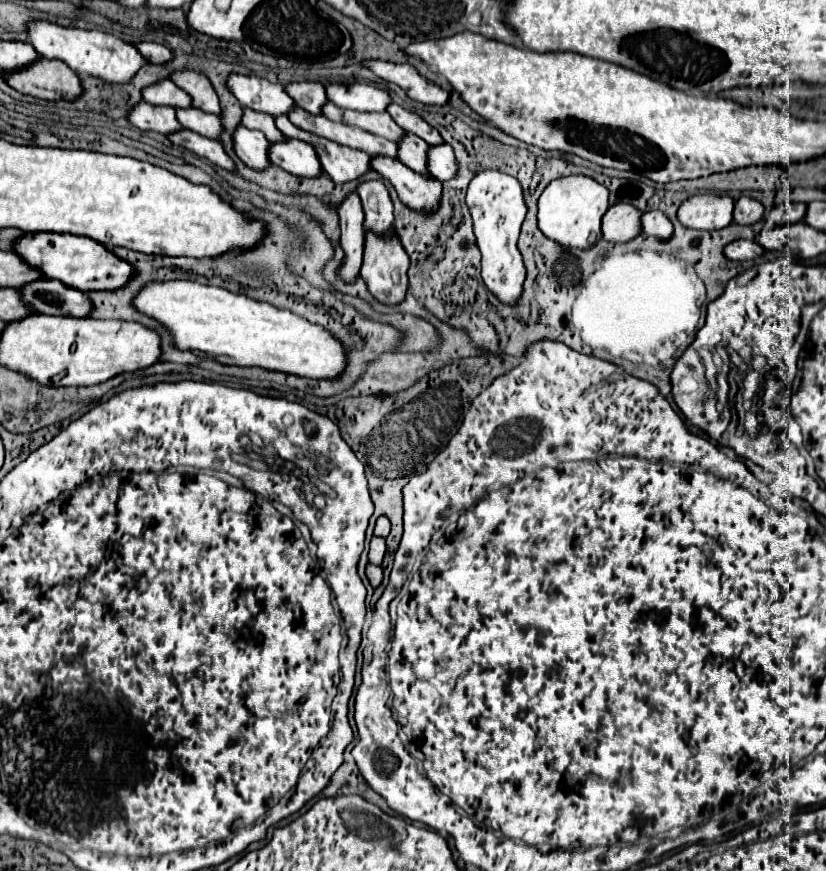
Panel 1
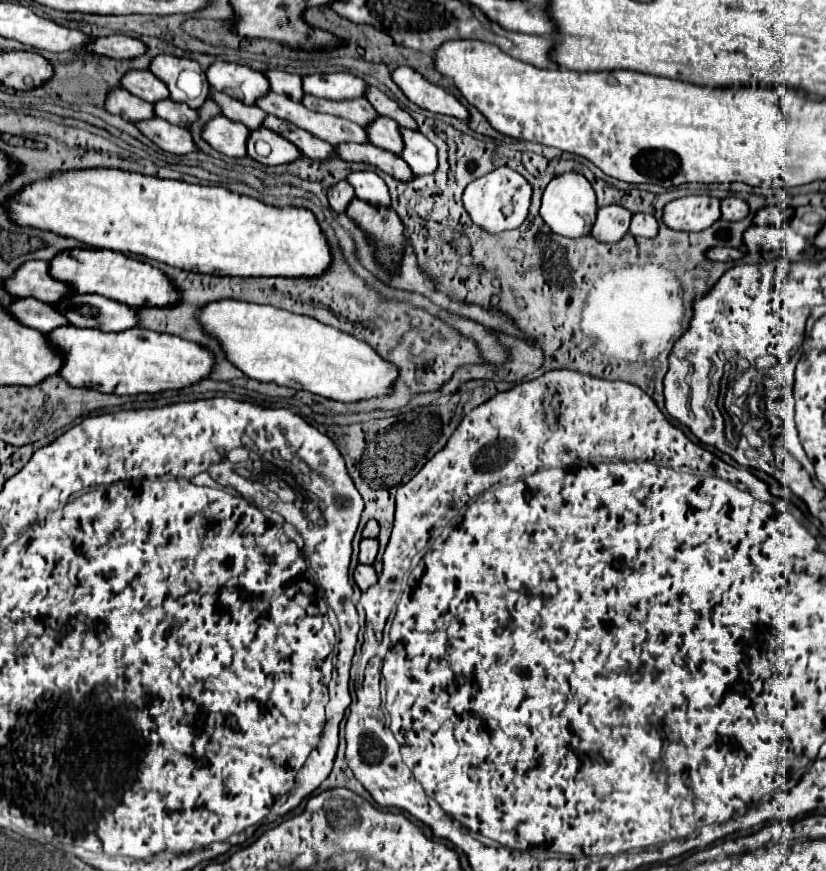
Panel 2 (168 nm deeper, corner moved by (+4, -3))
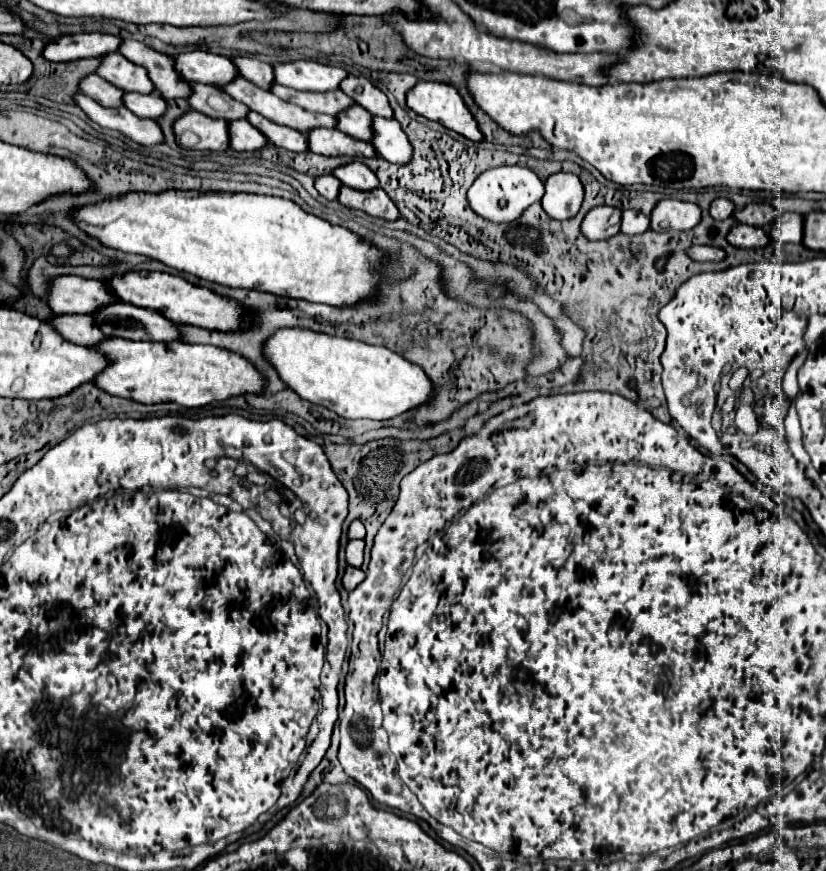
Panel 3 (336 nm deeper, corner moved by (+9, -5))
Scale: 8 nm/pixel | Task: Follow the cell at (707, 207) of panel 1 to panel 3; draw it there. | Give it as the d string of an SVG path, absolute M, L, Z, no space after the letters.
M661 200L651 212L651 228L655 232L685 232L699 224L701 208L693 202L681 200Z

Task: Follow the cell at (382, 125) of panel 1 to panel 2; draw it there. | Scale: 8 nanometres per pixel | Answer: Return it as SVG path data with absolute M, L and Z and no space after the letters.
M304 94L302 104L314 112L326 112L332 116L340 116L346 120L352 120L356 124L360 124L362 128L372 122L378 112L372 108L372 104L366 98L356 98L350 102L332 102L332 100L324 100L324 98L314 98L310 94Z

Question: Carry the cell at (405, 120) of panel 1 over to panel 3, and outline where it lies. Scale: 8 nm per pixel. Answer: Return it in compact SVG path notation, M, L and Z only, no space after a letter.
M349 74L349 78L343 80L343 86L339 86L339 88L347 96L351 96L355 100L355 104L363 106L373 116L393 118L393 110L391 110L391 106L387 102L387 96L377 86L373 86L365 76Z

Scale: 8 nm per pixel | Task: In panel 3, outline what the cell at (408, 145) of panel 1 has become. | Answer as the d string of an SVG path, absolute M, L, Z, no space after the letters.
M351 106L351 110L343 112L337 116L339 120L339 130L345 132L347 136L355 138L355 140L363 140L363 142L369 142L373 138L373 128L371 128L371 120L373 116L361 108L361 106Z

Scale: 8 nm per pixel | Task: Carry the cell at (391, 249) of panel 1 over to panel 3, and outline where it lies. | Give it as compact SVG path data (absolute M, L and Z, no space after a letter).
M341 186L339 202L343 206L347 206L347 208L363 210L369 216L377 216L377 218L385 218L385 220L401 218L399 210L395 208L391 198L381 188L369 190L369 192L361 192L361 190L353 190L349 186Z

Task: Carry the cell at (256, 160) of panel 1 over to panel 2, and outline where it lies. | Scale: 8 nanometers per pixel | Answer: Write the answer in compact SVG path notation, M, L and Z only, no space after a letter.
M224 116L212 118L202 130L202 138L214 150L218 150L226 156L232 156L232 158L246 156L248 134L250 134L250 130L242 122L232 122Z

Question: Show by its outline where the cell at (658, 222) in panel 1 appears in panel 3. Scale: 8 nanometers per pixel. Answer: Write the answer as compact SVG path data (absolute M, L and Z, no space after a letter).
M625 210L623 212L623 224L621 224L621 232L635 236L635 234L643 234L649 230L649 218L641 212L635 210Z

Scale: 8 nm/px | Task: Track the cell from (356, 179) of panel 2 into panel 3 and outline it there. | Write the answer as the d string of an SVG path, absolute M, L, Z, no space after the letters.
M351 162L351 164L345 164L345 166L339 166L335 172L333 172L345 186L353 188L353 190L373 190L379 186L379 180L377 176L363 164L363 162Z

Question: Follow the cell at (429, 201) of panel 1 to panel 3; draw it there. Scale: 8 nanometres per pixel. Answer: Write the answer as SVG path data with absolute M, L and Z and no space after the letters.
M317 128L309 132L309 150L323 156L351 156L351 158L377 158L377 150L369 142L353 140L341 130Z

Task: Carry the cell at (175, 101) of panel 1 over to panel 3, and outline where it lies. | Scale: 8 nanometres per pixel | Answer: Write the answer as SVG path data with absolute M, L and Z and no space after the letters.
M113 52L111 56L101 58L103 64L99 66L99 76L111 82L113 86L125 90L125 92L139 92L139 94L151 94L155 86L151 84L147 70L143 66L137 66L129 62L119 52Z

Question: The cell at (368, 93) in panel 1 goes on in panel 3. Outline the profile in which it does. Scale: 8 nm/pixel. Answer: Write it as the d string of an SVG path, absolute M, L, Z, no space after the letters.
M309 60L275 64L273 70L277 84L305 92L331 92L339 88L339 84L349 76L345 68L325 66Z

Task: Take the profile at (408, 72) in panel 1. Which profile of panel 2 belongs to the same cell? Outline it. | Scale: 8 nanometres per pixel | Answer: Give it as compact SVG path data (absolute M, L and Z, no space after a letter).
M400 66L392 72L392 78L400 86L400 90L406 94L406 98L410 102L414 102L416 106L420 106L422 110L454 116L460 120L470 118L470 112L466 110L464 104L458 102L458 98L454 94L450 94L442 86L428 82L416 70L412 70L408 66Z

